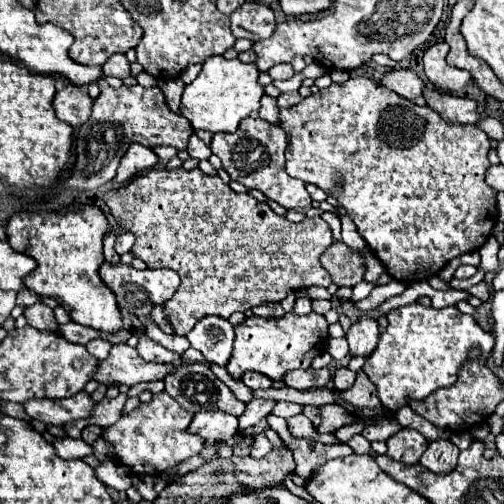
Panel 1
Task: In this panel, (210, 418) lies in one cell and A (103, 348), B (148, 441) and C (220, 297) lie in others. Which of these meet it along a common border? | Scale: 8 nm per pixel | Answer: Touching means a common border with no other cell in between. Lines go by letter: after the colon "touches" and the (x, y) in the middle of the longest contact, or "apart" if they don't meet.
A: apart
B: touches (192, 432)
C: apart

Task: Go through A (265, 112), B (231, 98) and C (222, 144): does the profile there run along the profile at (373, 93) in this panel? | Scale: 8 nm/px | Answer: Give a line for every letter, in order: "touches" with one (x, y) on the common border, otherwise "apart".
A: touches (279, 116)
B: apart
C: touches (285, 157)

